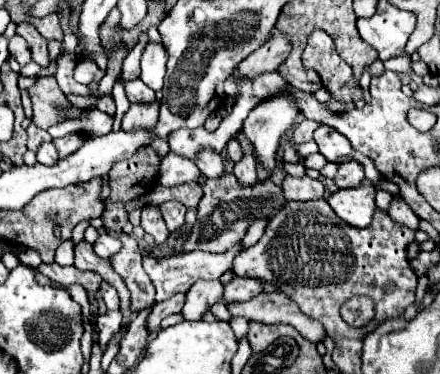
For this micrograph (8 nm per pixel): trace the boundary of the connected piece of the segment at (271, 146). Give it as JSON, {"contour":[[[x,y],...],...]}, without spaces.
{"contour":[[[280,95],[266,99],[258,107],[254,107],[244,119],[242,131],[256,147],[264,169],[274,171],[280,139],[286,133],[286,129],[296,121],[298,113],[300,111],[296,103],[292,103],[292,97]]]}

